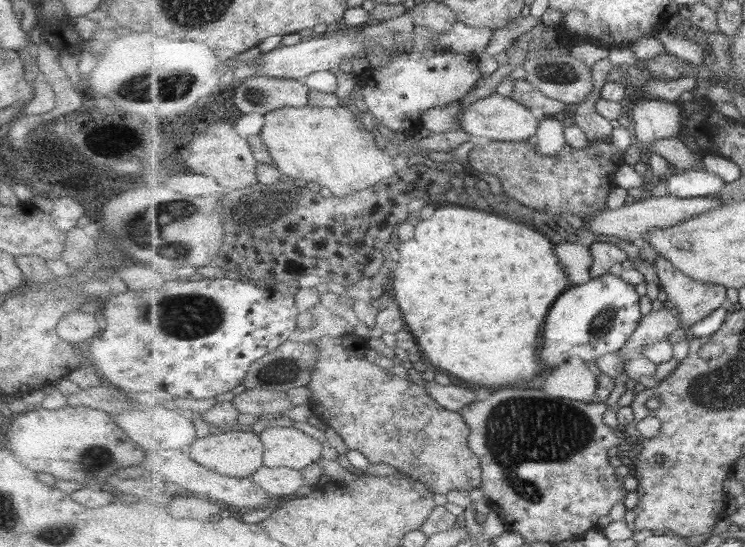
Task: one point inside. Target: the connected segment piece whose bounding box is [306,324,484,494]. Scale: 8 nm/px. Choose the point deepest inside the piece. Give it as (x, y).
(392, 421)

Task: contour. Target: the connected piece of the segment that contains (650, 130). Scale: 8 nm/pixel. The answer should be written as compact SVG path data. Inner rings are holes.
M640 99L630 114L636 139L645 149L655 141L681 135L683 111L677 102Z

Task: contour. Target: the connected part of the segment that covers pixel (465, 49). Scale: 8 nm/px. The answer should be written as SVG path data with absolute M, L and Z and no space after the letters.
M458 22L449 31L440 33L438 49L480 55L485 52L494 32L492 28L479 28Z

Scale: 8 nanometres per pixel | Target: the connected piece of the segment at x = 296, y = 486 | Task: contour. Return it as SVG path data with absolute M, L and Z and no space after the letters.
M264 465L250 479L262 489L284 500L292 498L302 486L306 485L303 472L287 466L270 468Z

